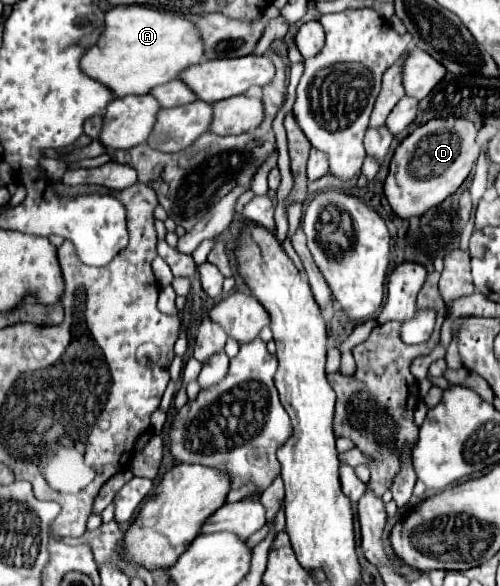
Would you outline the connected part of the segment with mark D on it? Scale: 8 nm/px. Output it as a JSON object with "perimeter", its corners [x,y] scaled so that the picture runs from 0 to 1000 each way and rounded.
{"perimeter":[[[866,201],[854,212],[826,222],[790,256],[778,276],[778,297],[766,314],[770,338],[782,358],[818,375],[826,369],[842,369],[858,355],[882,348],[894,334],[902,334],[926,307],[938,300],[954,266],[958,249],[950,242],[954,215],[934,208],[930,201]]]}

